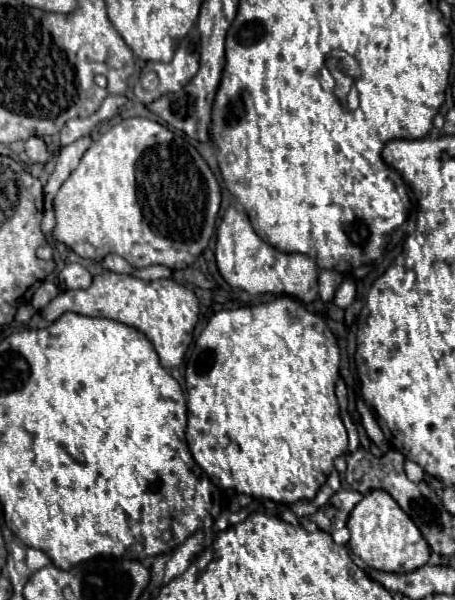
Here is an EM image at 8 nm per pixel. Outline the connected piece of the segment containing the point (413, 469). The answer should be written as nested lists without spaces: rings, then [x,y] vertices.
[[[405,460],[405,472],[407,472],[409,480],[413,480],[413,482],[421,482],[423,476],[425,476],[423,468],[419,464],[413,464],[411,460]]]

